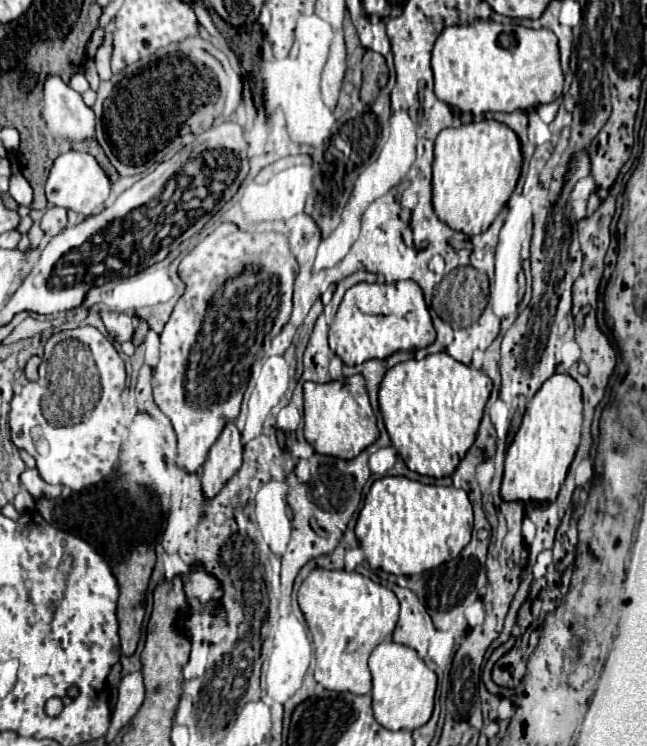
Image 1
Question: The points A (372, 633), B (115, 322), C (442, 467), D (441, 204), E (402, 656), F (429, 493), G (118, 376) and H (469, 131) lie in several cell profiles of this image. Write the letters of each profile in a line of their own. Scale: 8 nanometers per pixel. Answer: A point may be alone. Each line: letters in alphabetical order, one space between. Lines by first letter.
A
B
C
D H
E
F
G

